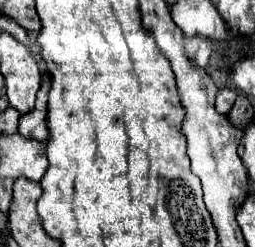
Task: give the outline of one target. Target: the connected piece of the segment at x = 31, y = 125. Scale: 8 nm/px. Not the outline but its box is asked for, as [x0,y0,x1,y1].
[18,80,50,142]

